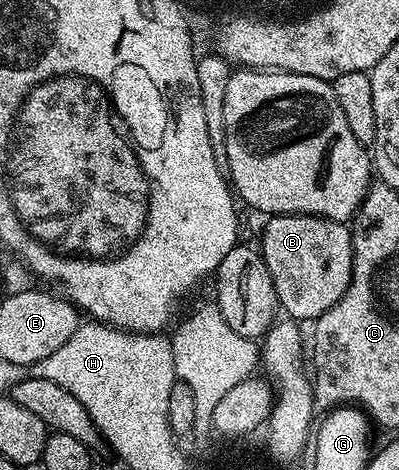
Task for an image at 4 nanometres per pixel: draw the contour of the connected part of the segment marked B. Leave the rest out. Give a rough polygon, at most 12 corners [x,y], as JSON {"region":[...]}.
{"region":[[266,218],[282,312],[314,322],[353,275],[351,225]]}

